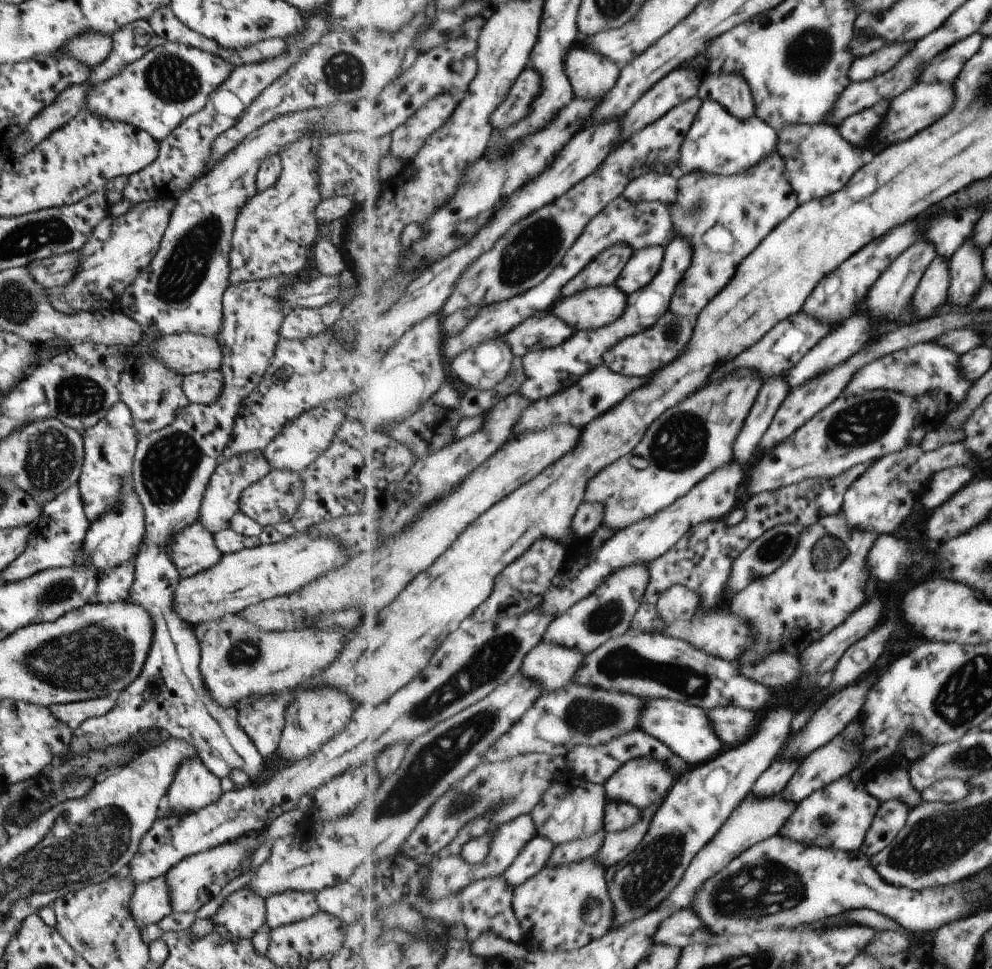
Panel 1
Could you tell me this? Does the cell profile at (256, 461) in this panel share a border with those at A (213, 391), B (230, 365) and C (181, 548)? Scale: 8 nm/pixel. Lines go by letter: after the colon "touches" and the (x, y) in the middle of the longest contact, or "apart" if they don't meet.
A: apart
B: touches (204, 489)
C: touches (203, 527)

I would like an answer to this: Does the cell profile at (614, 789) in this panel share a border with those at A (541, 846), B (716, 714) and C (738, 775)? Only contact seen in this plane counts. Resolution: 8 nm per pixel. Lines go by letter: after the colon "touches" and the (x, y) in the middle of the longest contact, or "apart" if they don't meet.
A: apart
B: apart
C: touches (670, 790)

